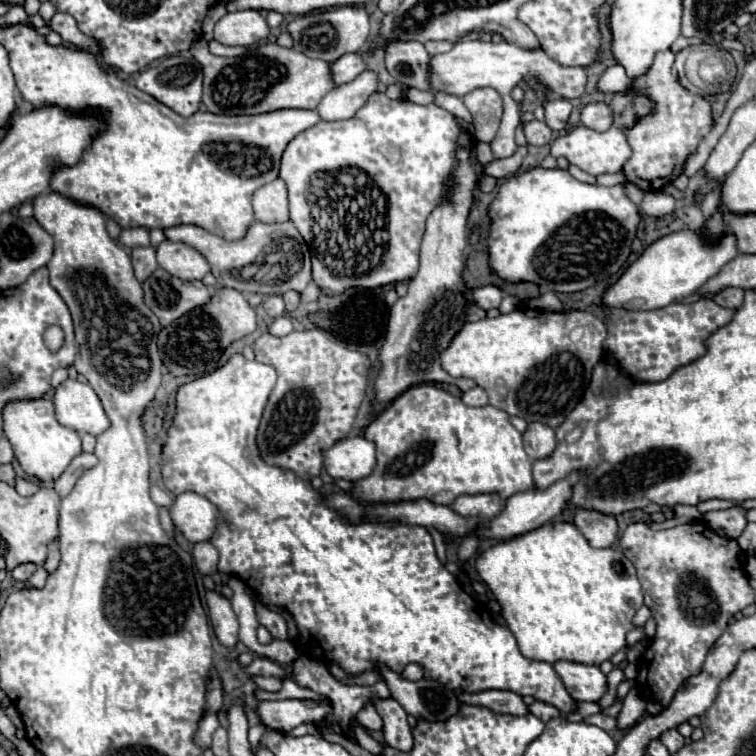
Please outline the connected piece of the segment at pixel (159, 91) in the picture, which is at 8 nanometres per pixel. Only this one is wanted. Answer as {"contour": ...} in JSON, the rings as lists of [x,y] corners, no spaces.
{"contour":[[[177,54],[177,56],[169,56],[163,58],[161,62],[157,62],[155,66],[143,70],[139,74],[139,78],[135,80],[135,86],[143,92],[147,92],[149,96],[153,96],[155,100],[159,100],[161,104],[169,106],[171,110],[175,110],[181,116],[193,116],[199,106],[201,106],[201,86],[203,86],[203,68],[201,64],[187,56],[187,54]]]}

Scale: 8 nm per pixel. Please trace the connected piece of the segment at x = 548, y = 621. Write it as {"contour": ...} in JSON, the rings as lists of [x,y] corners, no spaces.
{"contour":[[[549,522],[531,532],[499,542],[475,562],[477,574],[491,588],[523,656],[557,662],[571,660],[599,666],[623,646],[631,620],[643,606],[635,566],[619,548],[593,548],[575,524]]]}

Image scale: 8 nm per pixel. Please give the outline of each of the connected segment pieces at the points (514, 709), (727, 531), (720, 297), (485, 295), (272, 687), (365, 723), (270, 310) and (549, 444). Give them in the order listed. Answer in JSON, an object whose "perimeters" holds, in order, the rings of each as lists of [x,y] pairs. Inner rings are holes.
{"perimeters":[[[[483,690],[483,692],[475,692],[475,694],[461,694],[459,700],[463,704],[489,708],[491,712],[497,712],[497,714],[525,716],[529,712],[523,698],[511,690]]],[[[733,506],[727,510],[717,510],[717,512],[705,512],[703,522],[713,528],[717,534],[727,536],[727,538],[737,538],[745,530],[747,524],[747,510],[741,506]]],[[[723,288],[719,290],[713,300],[719,304],[719,306],[725,306],[725,308],[741,308],[743,304],[743,290],[741,288]]],[[[483,286],[483,288],[473,290],[473,296],[475,296],[475,302],[479,308],[489,310],[489,308],[499,308],[499,304],[503,300],[503,290],[497,286]]],[[[253,676],[253,680],[257,682],[259,688],[263,688],[263,690],[267,690],[267,692],[277,692],[277,690],[281,690],[281,682],[283,682],[285,678],[275,678],[275,676],[271,676],[271,678]]],[[[367,704],[367,706],[363,706],[363,708],[359,710],[357,722],[359,722],[365,730],[369,730],[369,732],[383,728],[383,720],[381,720],[381,716],[377,714],[377,710],[373,708],[373,704]]],[[[263,296],[263,308],[271,318],[285,314],[285,304],[281,296]]],[[[541,422],[529,424],[529,430],[523,434],[523,442],[525,442],[525,452],[531,460],[547,458],[555,450],[555,444],[557,444],[553,428]]]]}

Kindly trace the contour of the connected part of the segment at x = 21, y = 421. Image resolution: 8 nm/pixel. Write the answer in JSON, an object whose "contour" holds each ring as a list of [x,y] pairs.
{"contour":[[[39,398],[39,400],[19,400],[11,402],[3,410],[3,420],[5,420],[5,436],[9,438],[15,456],[21,464],[21,468],[31,476],[41,482],[53,482],[65,468],[71,464],[75,456],[79,456],[81,450],[81,436],[65,428],[57,422],[55,418],[55,406],[51,400]]]}

